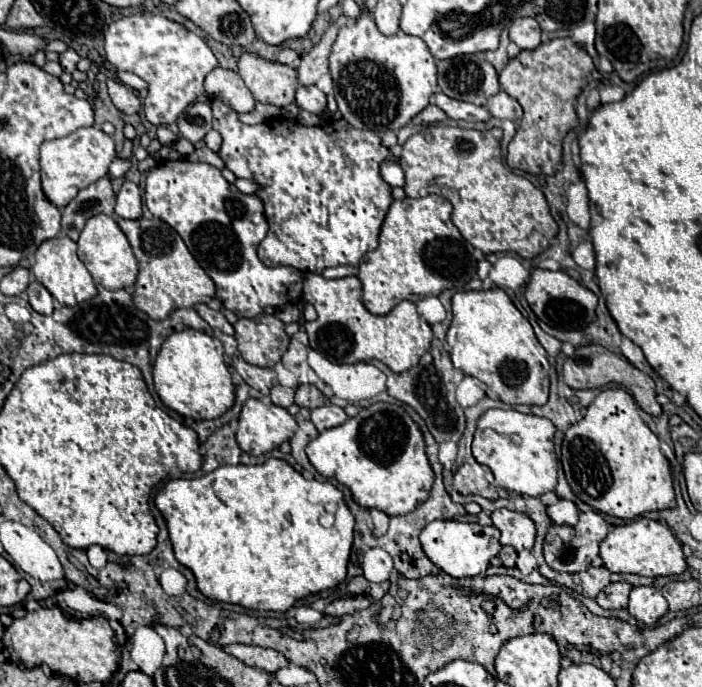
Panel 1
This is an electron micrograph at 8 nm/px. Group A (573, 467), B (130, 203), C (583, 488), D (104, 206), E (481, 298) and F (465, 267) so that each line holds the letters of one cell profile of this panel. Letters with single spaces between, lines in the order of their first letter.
A C
B
D
E
F

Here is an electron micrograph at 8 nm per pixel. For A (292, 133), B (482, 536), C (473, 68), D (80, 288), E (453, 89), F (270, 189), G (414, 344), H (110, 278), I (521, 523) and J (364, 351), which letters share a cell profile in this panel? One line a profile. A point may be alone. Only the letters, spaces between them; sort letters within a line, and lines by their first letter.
A F
B
C E
D
G J
H
I

